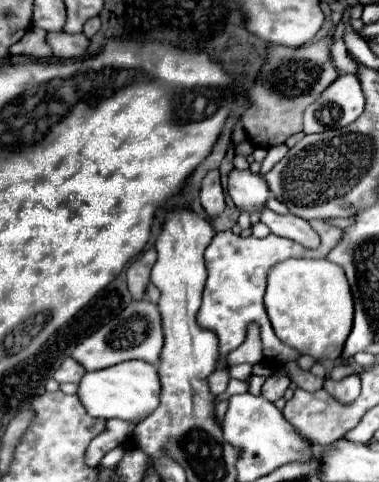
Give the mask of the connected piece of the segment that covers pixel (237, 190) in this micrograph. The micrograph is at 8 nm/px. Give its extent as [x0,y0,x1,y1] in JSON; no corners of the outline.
[227,168,269,224]

